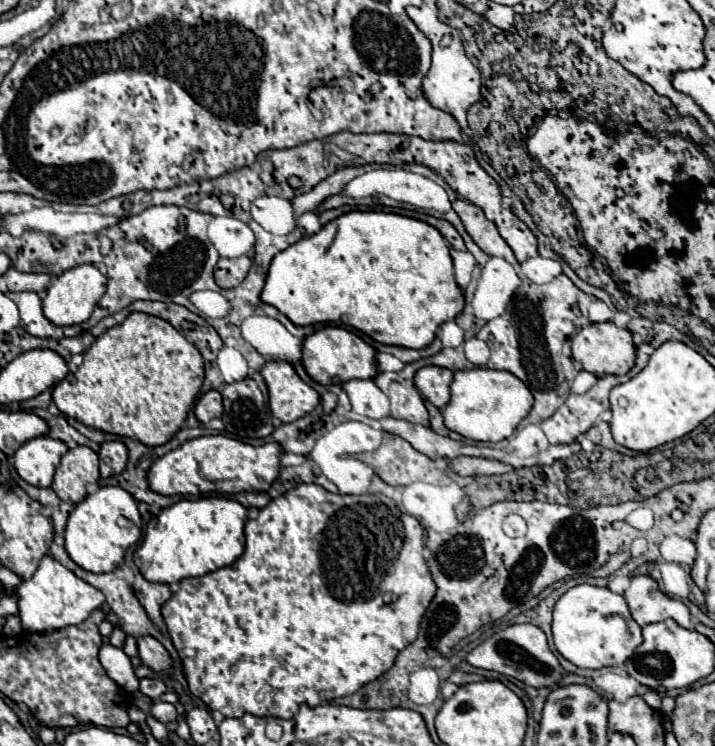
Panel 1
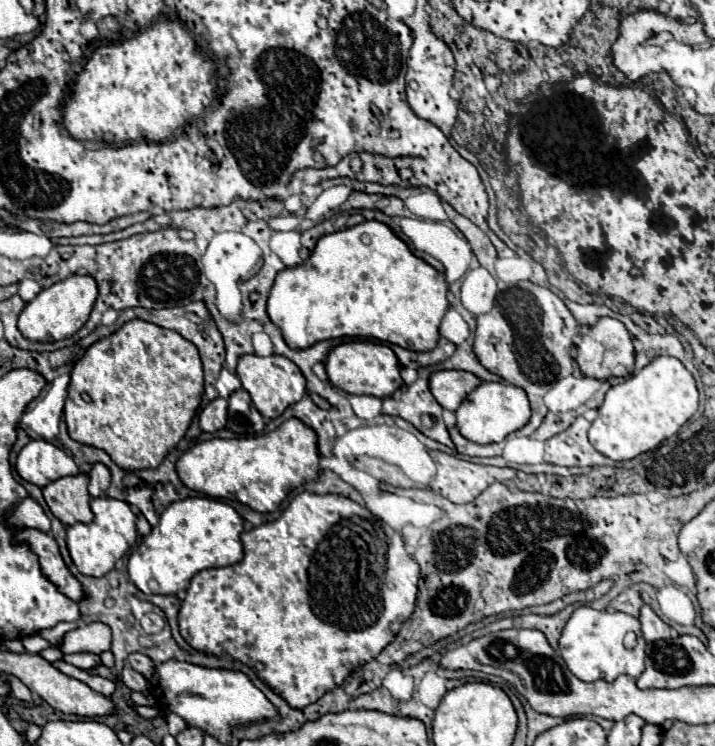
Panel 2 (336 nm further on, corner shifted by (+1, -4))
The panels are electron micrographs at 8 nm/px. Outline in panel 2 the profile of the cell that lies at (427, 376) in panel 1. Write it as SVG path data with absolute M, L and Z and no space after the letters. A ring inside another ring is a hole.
M438 370L430 376L430 392L438 400L438 404L446 410L456 410L460 402L470 394L480 380L462 370Z

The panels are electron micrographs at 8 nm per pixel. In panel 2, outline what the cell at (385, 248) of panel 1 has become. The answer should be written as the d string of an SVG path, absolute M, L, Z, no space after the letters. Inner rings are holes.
M378 220L332 232L316 242L310 258L294 268L284 268L268 296L268 316L280 328L290 348L308 348L316 342L358 336L398 344L408 350L428 352L438 342L438 326L448 310L448 284L444 274L414 256L390 226Z

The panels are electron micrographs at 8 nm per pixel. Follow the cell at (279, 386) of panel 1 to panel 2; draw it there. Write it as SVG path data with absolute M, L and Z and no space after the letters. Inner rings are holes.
M246 354L238 360L236 374L242 380L242 386L250 392L250 398L256 410L266 418L278 418L290 404L296 404L298 400L302 400L306 390L306 380L298 370L298 366L292 360L286 360L284 356L278 356L278 354L272 354L266 358L256 354Z

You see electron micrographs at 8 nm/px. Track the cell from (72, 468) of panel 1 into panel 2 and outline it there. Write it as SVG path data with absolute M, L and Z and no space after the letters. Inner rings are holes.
M76 474L50 482L44 490L44 500L52 514L64 524L72 526L76 522L92 522L94 514L90 510L92 496L88 494L88 476Z

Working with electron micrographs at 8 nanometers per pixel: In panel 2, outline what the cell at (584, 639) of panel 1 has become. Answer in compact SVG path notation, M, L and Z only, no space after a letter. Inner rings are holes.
M580 606L572 612L570 620L566 622L562 636L560 636L560 654L574 676L584 682L594 680L608 680L612 682L620 674L628 674L638 678L644 672L644 650L642 650L642 636L640 636L640 622L638 618L618 612L618 610L594 610L590 606ZM626 632L634 632L638 636L636 648L624 646Z

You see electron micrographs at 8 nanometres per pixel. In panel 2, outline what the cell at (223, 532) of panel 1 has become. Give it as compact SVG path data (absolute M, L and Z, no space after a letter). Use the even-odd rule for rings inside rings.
M186 498L170 504L164 514L160 516L160 524L152 528L148 536L142 538L138 548L132 552L128 560L128 576L130 580L144 592L144 594L176 594L178 590L186 590L190 584L190 578L206 568L220 568L220 566L232 566L244 558L244 548L240 534L244 530L244 520L240 514L214 498Z

